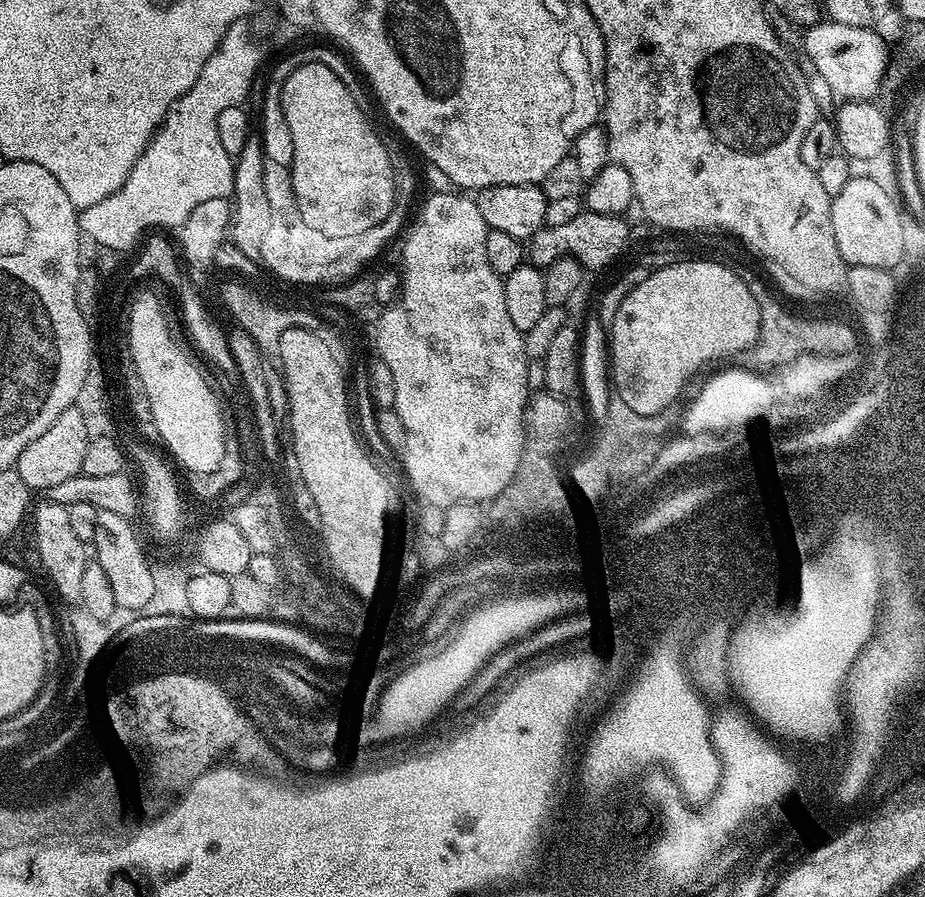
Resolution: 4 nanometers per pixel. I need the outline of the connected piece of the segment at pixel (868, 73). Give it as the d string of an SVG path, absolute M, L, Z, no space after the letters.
M825 19L811 25L803 33L803 55L808 55L812 68L824 79L832 92L844 96L848 102L868 102L879 93L877 77L883 68L884 48L876 38L876 30L842 25L832 19Z

